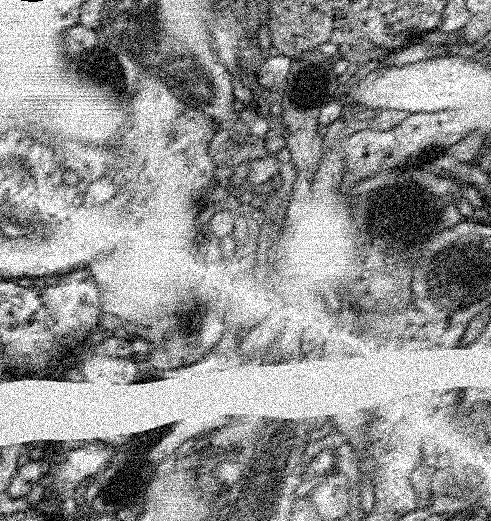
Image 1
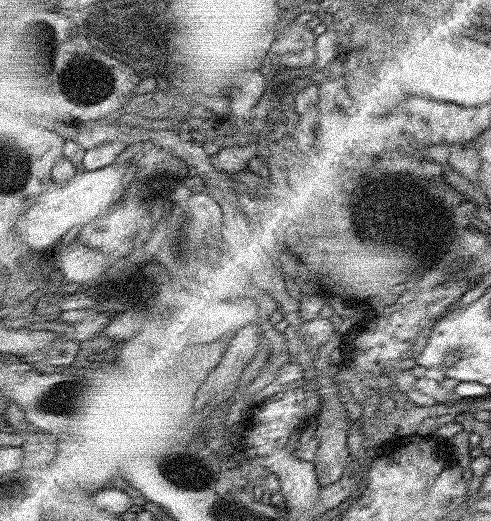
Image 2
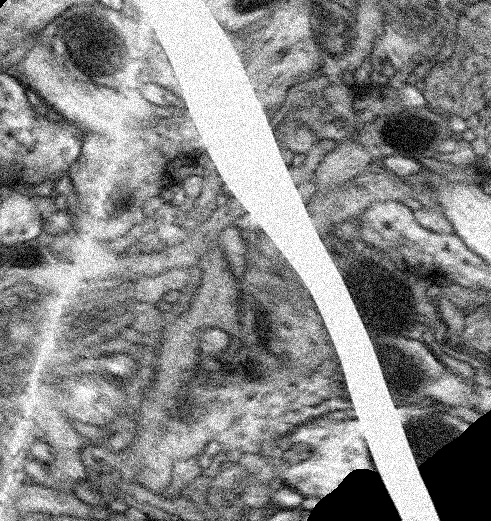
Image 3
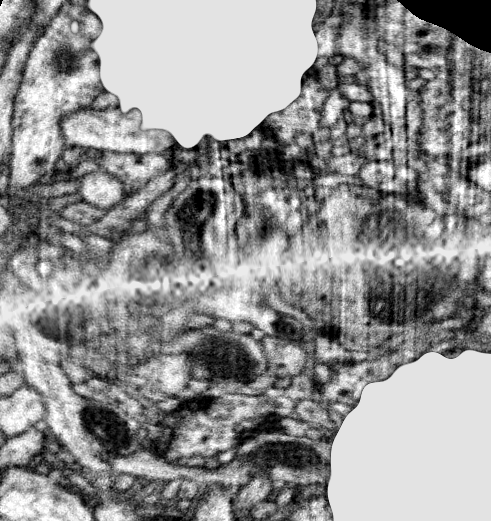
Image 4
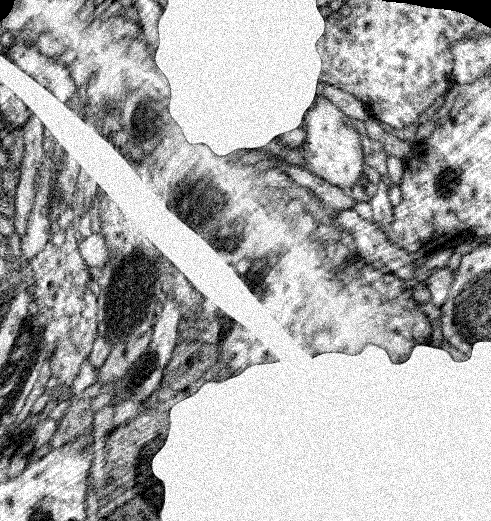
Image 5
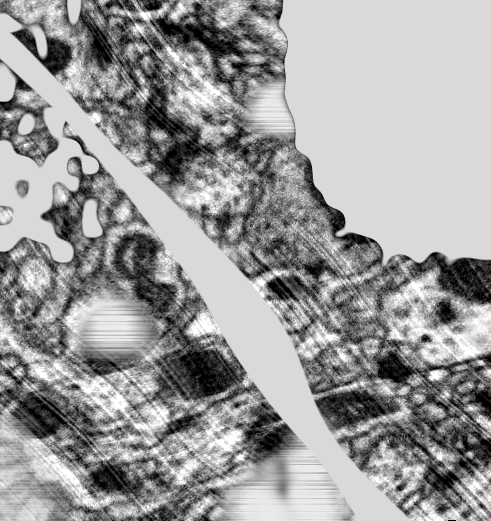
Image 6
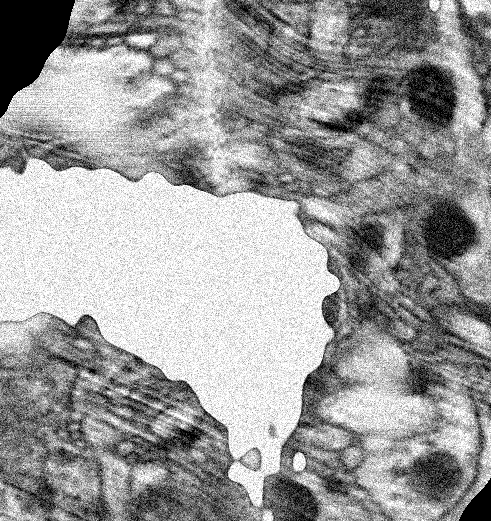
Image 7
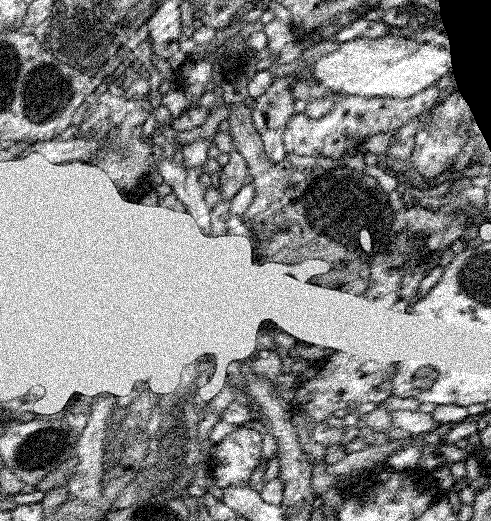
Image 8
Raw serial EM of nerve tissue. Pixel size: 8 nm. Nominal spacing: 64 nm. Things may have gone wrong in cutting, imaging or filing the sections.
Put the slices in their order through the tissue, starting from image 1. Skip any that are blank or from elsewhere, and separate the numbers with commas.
1, 3, 8, 2, 7, 4, 6, 5

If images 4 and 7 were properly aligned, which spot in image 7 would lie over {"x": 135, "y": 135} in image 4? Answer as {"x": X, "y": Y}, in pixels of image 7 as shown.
{"x": 358, "y": 401}

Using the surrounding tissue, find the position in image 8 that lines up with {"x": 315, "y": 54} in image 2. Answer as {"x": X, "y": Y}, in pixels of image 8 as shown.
{"x": 264, "y": 41}

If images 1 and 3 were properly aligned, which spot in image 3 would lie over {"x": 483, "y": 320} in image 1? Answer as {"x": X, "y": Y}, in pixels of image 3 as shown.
{"x": 345, "y": 417}

